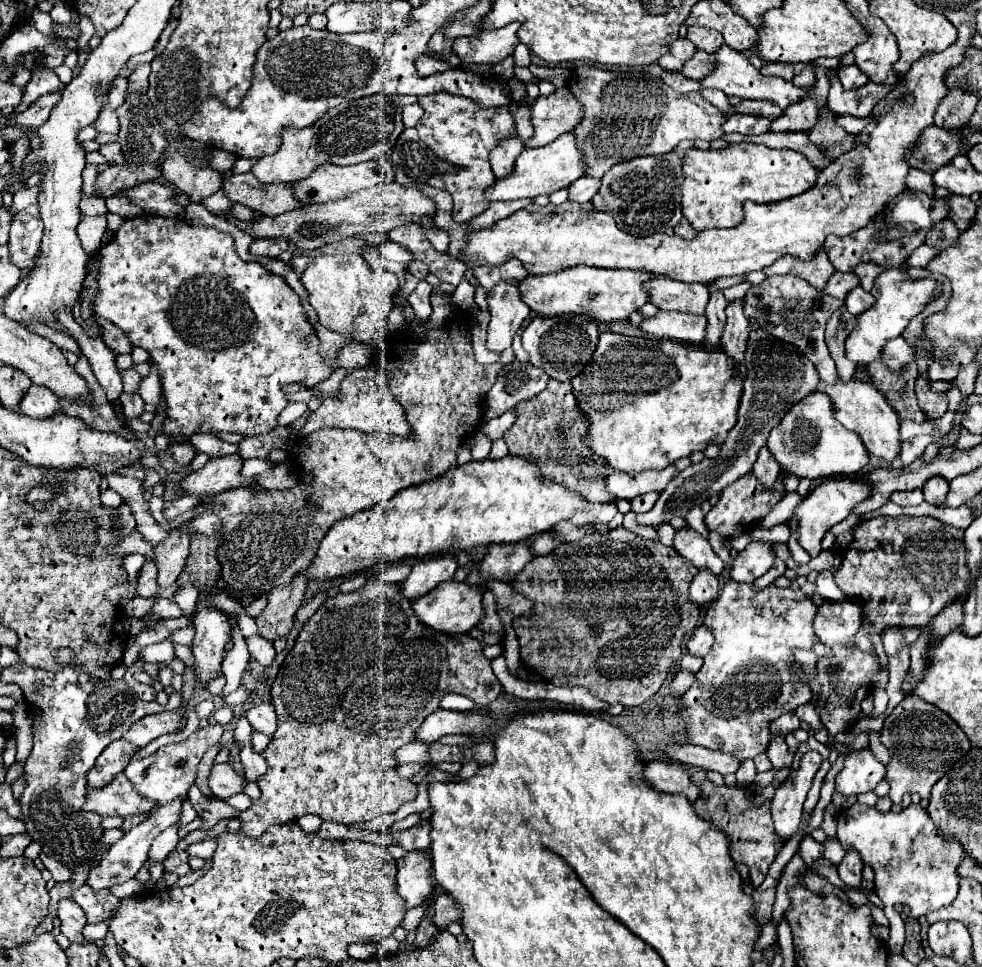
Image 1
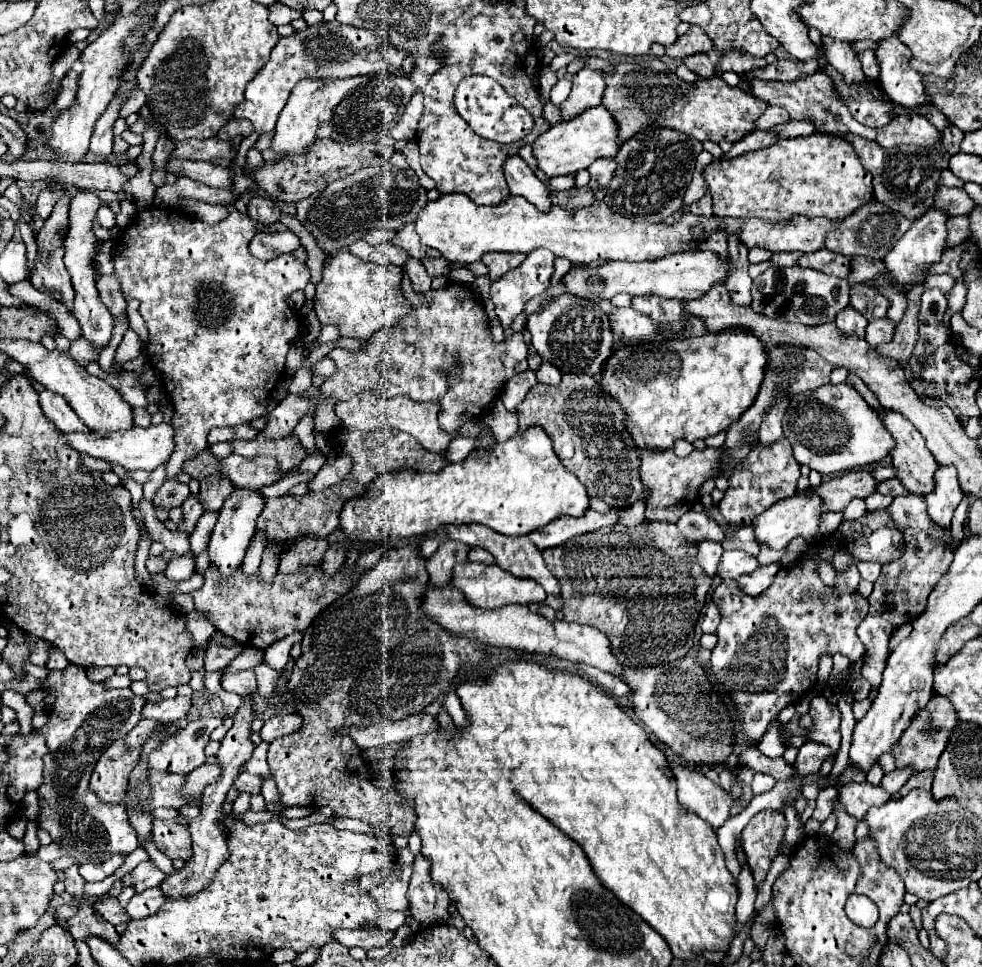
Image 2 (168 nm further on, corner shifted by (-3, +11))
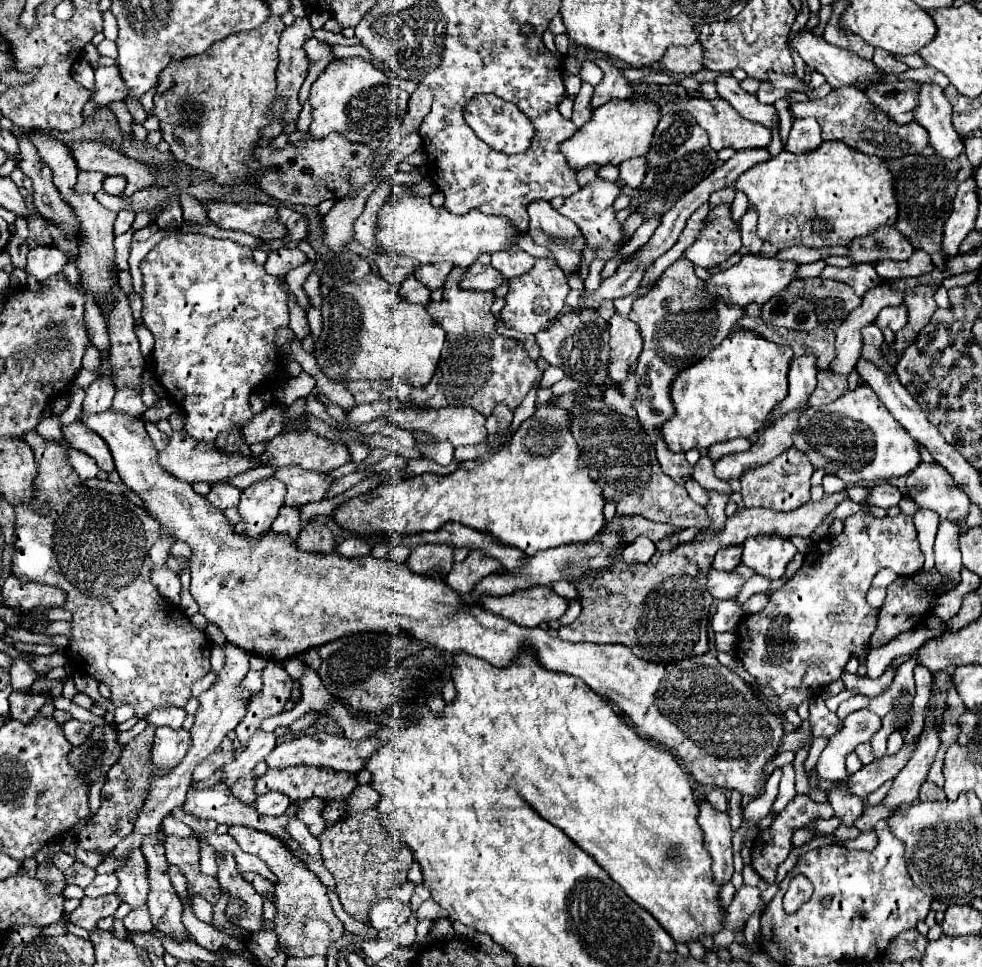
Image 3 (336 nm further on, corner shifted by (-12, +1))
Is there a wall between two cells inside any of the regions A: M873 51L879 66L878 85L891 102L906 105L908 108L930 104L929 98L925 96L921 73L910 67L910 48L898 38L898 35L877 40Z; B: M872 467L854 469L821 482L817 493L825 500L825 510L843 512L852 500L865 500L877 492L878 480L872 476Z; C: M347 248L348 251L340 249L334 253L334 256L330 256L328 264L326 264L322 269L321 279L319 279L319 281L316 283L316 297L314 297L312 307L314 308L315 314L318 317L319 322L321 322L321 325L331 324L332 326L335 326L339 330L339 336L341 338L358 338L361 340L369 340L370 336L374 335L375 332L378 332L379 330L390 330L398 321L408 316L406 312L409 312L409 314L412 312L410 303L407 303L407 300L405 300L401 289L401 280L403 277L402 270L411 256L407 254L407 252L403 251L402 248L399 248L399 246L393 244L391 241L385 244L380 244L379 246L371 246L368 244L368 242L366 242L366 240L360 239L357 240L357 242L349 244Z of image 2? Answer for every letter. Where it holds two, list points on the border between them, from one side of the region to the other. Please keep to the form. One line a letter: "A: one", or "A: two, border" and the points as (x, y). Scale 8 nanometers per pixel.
A: one
B: one
C: two, border (348, 251), (367, 261), (375, 261), (380, 264), (389, 262), (402, 267)

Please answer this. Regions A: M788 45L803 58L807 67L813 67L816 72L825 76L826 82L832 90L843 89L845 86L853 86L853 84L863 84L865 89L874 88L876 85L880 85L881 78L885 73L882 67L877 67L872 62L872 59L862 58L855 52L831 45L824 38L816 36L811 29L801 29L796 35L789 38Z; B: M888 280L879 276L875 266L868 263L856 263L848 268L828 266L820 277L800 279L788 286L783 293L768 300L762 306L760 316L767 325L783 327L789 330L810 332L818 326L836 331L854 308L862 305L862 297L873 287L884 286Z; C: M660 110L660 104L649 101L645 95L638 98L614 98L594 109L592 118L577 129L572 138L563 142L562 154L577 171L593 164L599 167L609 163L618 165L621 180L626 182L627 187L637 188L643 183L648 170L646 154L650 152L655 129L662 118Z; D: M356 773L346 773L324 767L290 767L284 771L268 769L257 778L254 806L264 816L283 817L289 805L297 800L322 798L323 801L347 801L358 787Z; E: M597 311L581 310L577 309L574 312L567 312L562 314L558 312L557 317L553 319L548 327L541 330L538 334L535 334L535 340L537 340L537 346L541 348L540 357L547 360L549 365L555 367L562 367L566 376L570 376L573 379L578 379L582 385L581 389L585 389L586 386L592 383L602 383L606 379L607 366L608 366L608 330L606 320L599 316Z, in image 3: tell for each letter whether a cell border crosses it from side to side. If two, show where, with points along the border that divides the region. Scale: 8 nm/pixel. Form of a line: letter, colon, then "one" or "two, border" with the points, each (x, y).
A: one
B: two, border (820, 277), (843, 281), (861, 297)
C: two, border (645, 156), (629, 157), (618, 165)
D: two, border (257, 795), (269, 790), (277, 790), (282, 791), (293, 801)
E: one

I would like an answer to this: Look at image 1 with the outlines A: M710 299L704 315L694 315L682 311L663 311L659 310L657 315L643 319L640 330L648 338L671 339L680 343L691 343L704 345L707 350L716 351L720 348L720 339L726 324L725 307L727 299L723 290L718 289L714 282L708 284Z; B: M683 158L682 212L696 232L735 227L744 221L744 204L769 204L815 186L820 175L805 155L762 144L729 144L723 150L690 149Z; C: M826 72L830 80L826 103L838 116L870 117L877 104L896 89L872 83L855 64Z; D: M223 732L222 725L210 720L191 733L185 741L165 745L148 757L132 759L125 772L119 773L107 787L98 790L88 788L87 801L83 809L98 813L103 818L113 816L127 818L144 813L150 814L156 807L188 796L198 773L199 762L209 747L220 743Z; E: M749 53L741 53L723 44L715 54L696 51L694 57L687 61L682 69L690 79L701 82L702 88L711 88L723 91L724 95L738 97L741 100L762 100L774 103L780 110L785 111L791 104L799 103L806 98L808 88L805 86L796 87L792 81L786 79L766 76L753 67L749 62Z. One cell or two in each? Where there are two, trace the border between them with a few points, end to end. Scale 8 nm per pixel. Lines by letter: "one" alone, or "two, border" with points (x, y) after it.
A: two, border (705, 314), (707, 324), (703, 336), (703, 344)
B: one
C: two, border (836, 70), (838, 79), (845, 88), (857, 88), (868, 82)
D: two, border (124, 773), (134, 787), (145, 797), (150, 798), (156, 806)
E: two, border (714, 54), (716, 66), (700, 81)

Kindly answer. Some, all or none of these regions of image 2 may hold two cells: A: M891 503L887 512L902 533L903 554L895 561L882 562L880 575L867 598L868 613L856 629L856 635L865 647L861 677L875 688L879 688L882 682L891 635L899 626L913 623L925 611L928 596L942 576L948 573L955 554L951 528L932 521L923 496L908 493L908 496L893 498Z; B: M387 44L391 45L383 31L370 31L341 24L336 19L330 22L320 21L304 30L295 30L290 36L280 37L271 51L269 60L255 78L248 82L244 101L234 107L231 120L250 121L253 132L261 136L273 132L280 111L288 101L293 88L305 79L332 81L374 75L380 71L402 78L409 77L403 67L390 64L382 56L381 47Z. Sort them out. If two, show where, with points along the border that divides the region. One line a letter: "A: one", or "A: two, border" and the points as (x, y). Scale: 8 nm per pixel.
A: one
B: one

